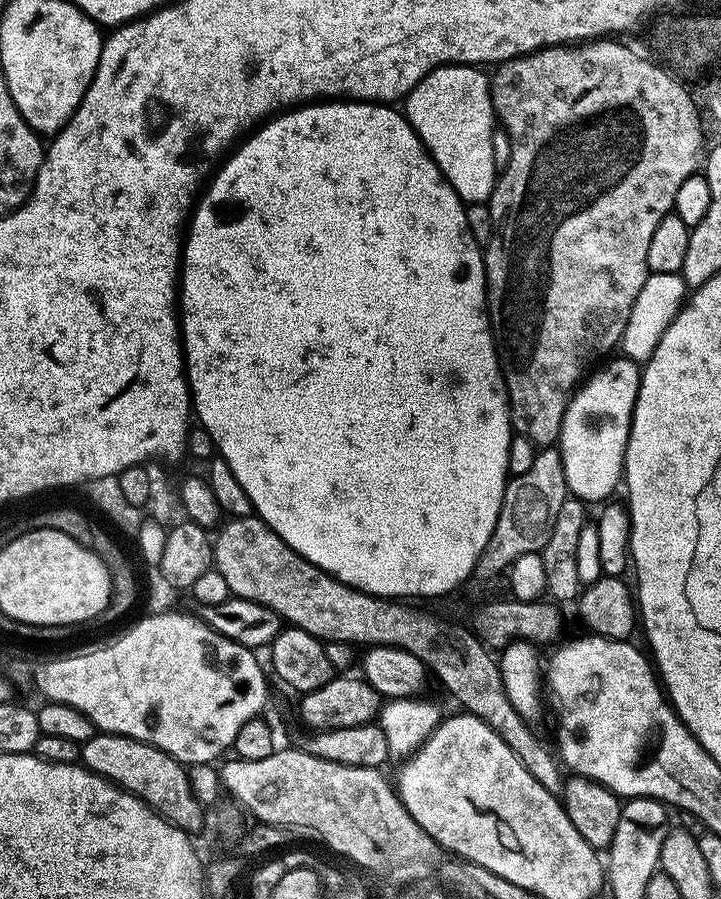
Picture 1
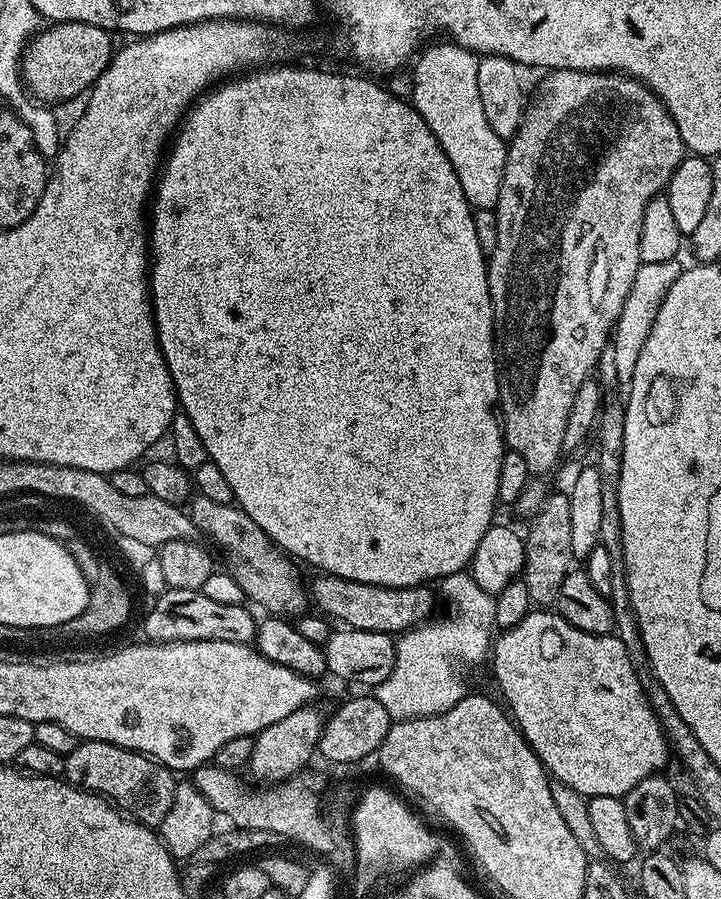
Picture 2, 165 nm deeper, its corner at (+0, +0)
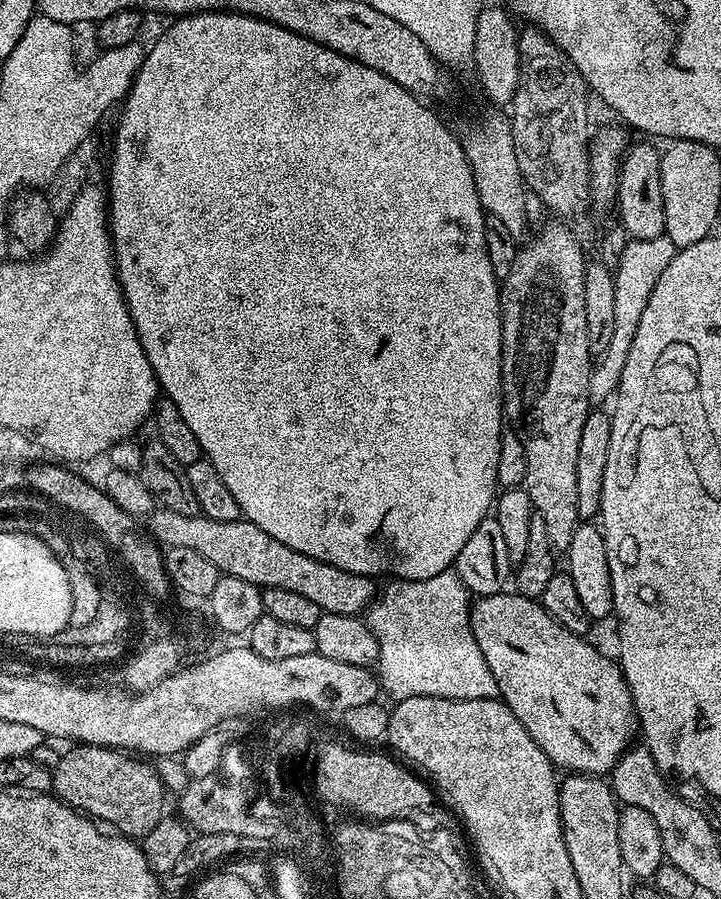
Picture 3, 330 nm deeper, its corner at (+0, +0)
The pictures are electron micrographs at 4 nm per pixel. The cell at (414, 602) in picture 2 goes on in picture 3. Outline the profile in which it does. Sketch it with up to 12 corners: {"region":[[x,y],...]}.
{"region":[[157,507],[161,545],[339,616],[367,613],[371,576],[290,550],[254,522]]}

